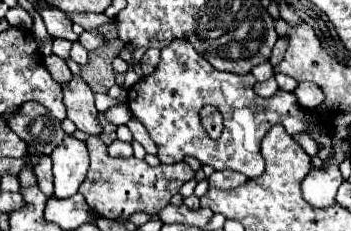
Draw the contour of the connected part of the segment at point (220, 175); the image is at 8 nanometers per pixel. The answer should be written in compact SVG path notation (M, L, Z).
M223 170L223 172L213 172L209 176L209 186L211 188L219 188L219 190L231 190L241 186L243 182L247 182L247 176L233 172L233 170Z

